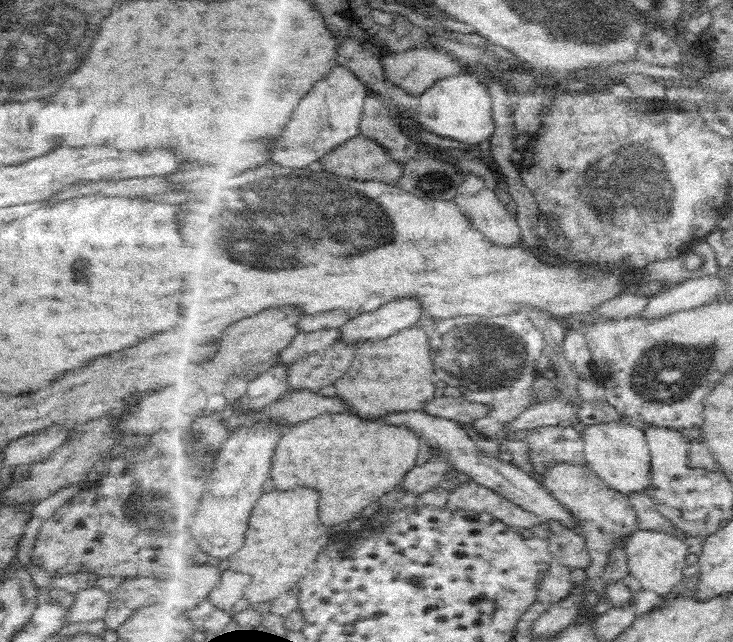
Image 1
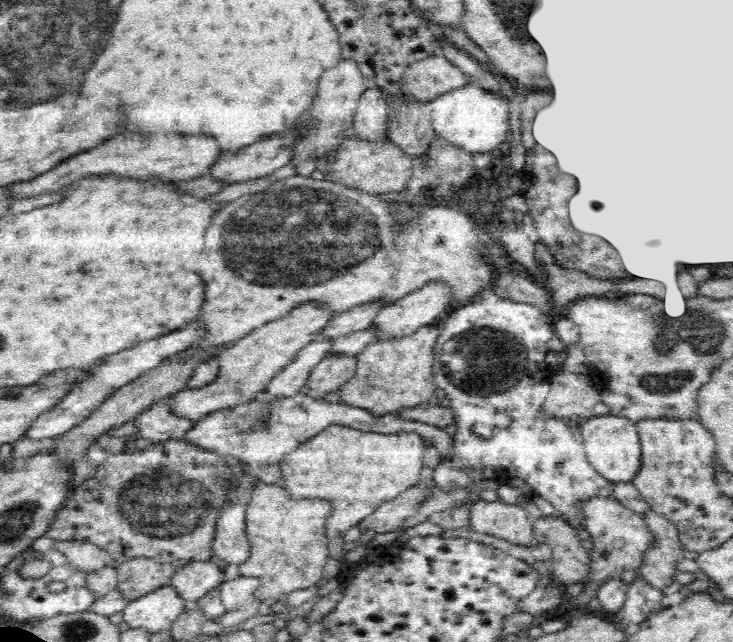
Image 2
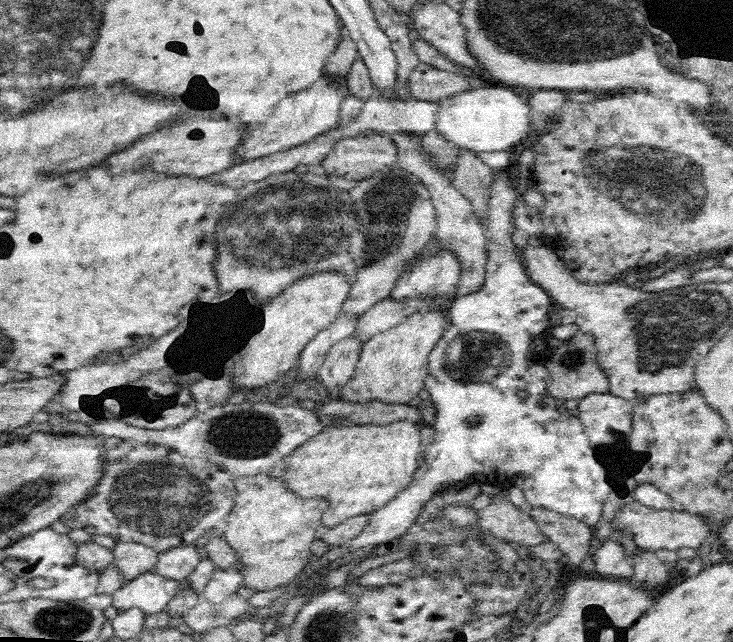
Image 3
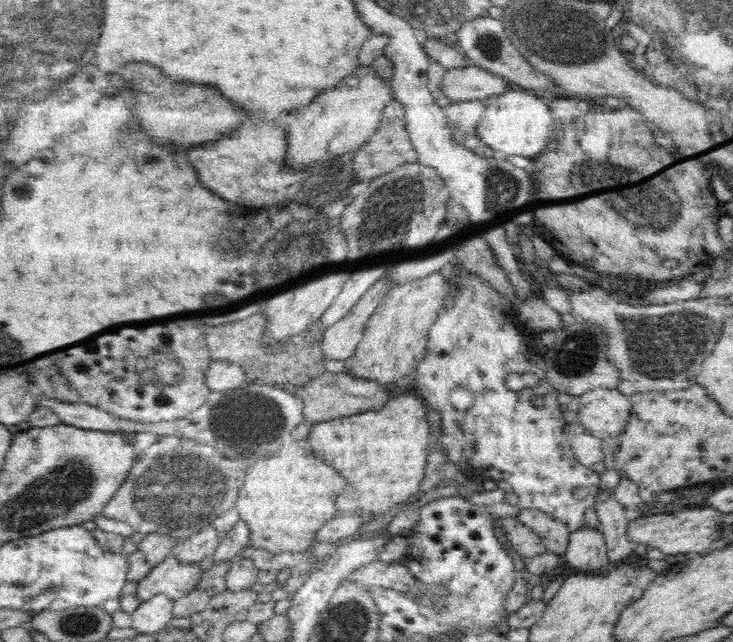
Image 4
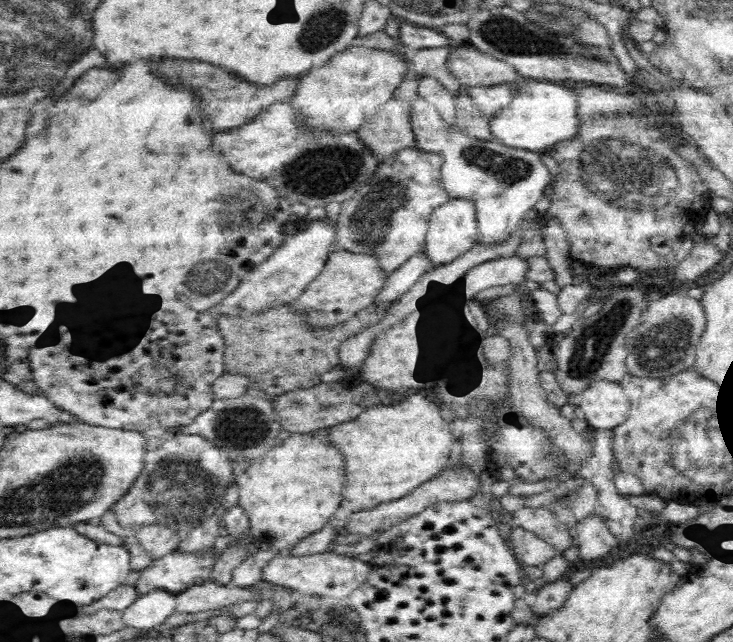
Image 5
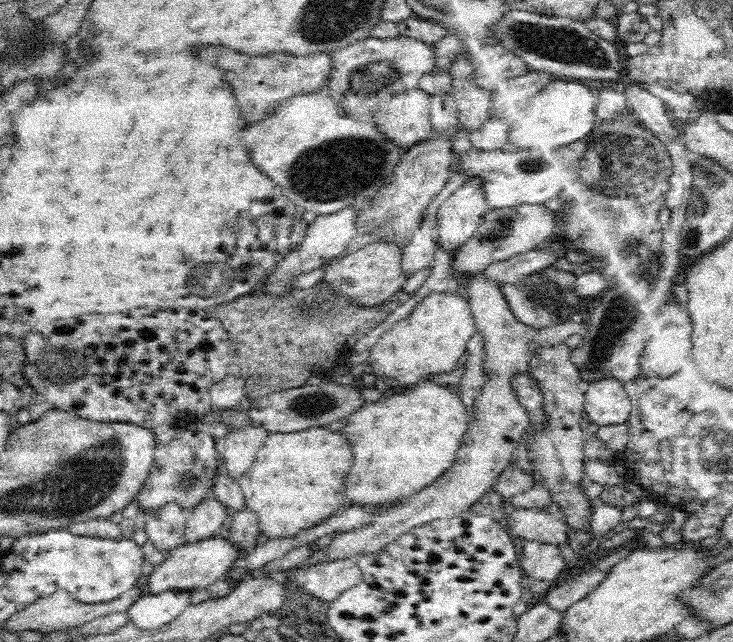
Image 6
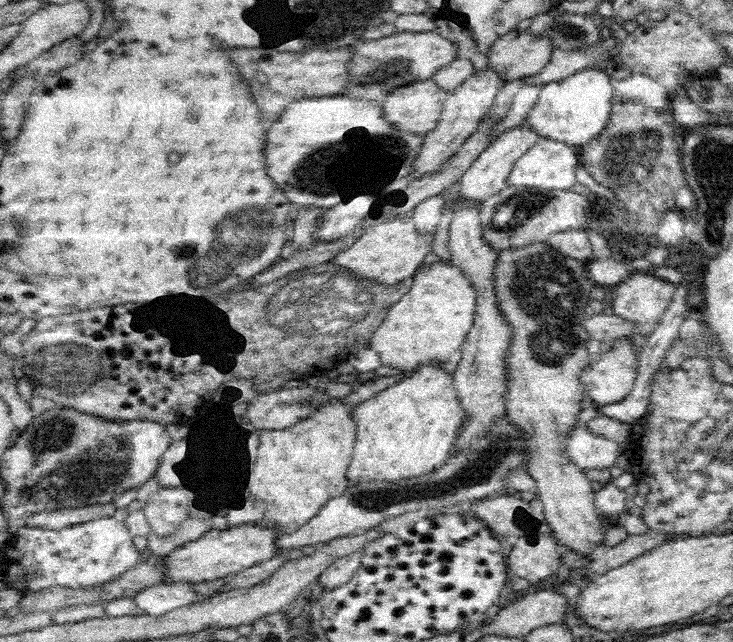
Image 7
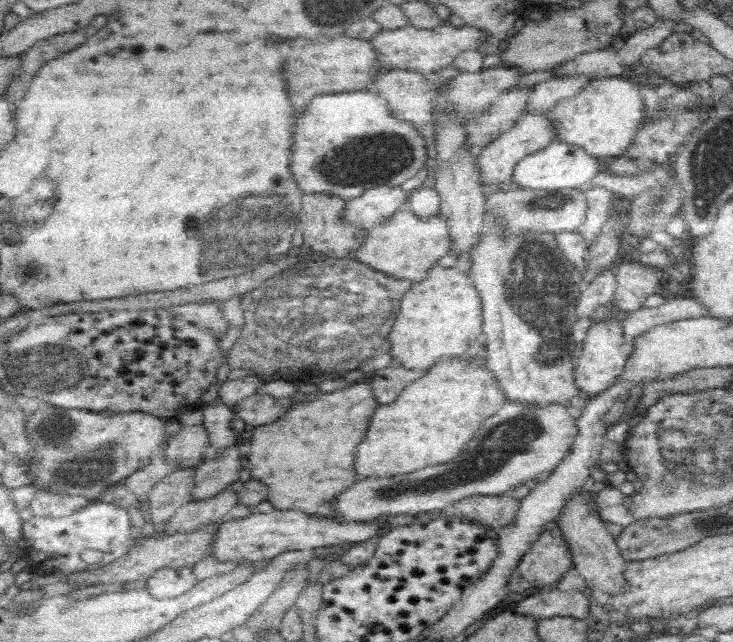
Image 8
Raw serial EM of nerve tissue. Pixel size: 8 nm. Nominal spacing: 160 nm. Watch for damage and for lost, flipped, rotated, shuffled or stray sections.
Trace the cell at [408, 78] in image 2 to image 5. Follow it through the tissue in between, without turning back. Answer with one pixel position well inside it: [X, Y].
[471, 69]

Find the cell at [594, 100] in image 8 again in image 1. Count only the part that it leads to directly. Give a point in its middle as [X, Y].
[458, 107]

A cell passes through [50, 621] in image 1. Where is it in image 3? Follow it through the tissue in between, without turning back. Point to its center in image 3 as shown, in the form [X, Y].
[52, 556]

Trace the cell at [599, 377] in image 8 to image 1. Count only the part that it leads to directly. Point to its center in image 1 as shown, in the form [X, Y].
[618, 453]

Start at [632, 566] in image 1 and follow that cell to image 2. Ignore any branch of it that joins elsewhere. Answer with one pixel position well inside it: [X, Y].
[659, 567]

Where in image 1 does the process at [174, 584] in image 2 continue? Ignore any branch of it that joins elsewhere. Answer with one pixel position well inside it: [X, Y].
[191, 586]

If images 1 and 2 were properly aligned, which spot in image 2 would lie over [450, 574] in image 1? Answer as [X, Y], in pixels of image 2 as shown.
[452, 590]

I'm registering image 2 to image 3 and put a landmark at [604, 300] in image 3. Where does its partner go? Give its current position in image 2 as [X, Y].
[598, 309]

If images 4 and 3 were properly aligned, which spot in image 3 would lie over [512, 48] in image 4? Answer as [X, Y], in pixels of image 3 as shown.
[496, 44]

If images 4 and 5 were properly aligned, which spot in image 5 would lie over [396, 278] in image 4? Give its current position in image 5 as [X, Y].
[408, 314]

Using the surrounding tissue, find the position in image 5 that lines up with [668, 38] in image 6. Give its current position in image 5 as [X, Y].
[677, 37]

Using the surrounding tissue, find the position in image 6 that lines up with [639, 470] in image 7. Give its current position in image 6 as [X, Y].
[638, 478]

